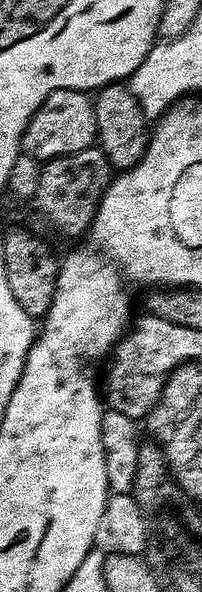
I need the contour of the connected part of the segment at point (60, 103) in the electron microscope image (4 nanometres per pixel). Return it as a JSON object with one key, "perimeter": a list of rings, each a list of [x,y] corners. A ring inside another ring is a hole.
{"perimeter":[[[54,90],[29,118],[22,141],[23,151],[27,155],[29,152],[36,162],[43,162],[93,147],[96,140],[93,103],[93,97],[89,93],[78,90]]]}

